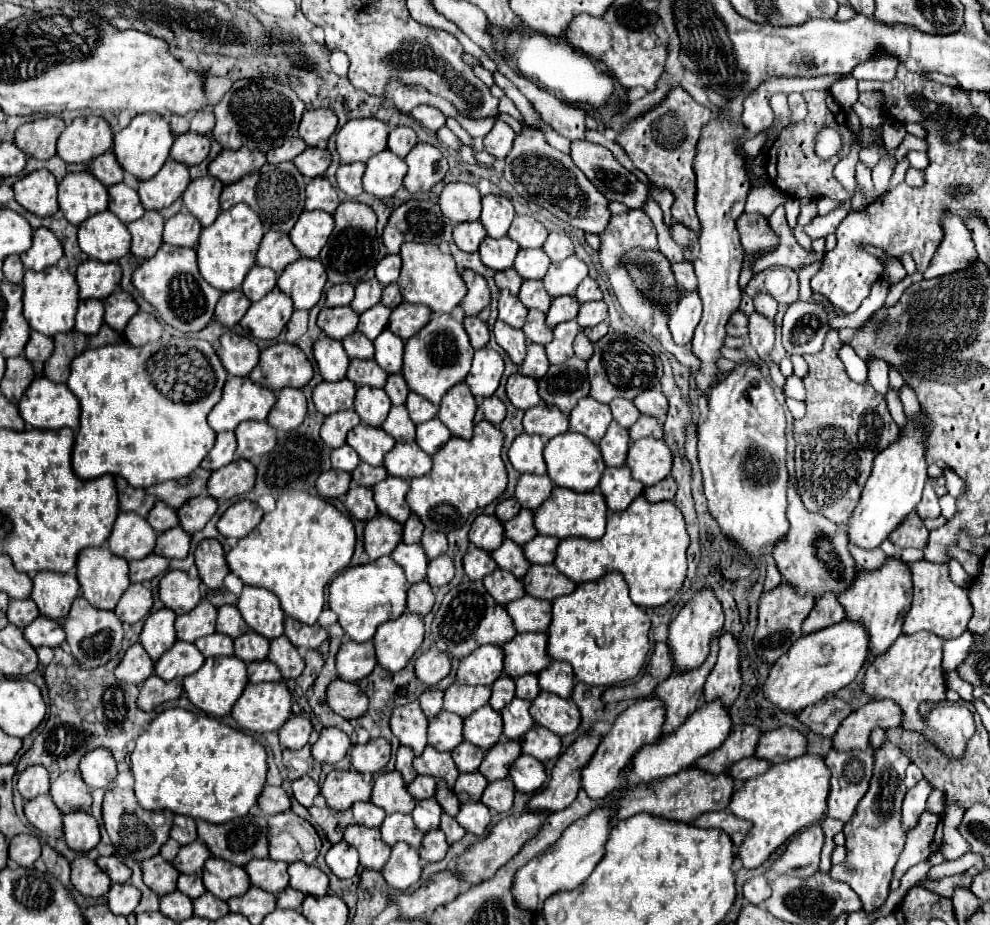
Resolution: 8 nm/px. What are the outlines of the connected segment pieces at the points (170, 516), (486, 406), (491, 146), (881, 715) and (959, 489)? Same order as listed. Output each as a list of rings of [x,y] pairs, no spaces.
[[[159,500],[159,502],[153,506],[151,514],[147,516],[147,522],[153,526],[153,530],[155,530],[157,534],[161,534],[161,532],[177,526],[177,524],[179,524],[179,516],[177,516],[177,510],[175,510],[175,508],[171,508],[171,506],[167,506],[165,502]]]
[[[489,396],[489,398],[485,398],[485,402],[479,406],[479,416],[481,416],[481,420],[487,420],[487,422],[491,422],[491,424],[495,424],[495,426],[499,426],[501,422],[503,422],[503,418],[505,418],[505,404],[497,398],[497,396]]]
[[[497,120],[497,124],[493,126],[493,130],[485,136],[485,150],[489,154],[493,154],[495,158],[507,158],[509,150],[513,148],[513,140],[515,140],[515,132],[511,130],[509,124],[505,124],[503,120]]]
[[[867,702],[857,712],[851,712],[833,736],[833,750],[867,750],[873,728],[899,726],[899,706],[895,702]]]
[[[945,468],[943,470],[943,476],[945,476],[945,480],[947,480],[947,492],[951,494],[951,496],[959,496],[959,494],[963,494],[963,480],[951,470],[951,468]]]

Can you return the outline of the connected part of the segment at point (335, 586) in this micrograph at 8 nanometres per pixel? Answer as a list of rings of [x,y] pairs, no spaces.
[[[383,556],[363,566],[347,568],[329,586],[329,608],[337,614],[345,634],[355,642],[371,640],[377,626],[399,618],[407,608],[407,578],[403,568],[391,558]]]

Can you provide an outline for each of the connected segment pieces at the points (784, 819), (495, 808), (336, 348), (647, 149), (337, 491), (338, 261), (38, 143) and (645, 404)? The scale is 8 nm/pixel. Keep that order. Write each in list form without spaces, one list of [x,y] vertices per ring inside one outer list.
[[[803,754],[799,758],[793,758],[791,762],[775,764],[765,774],[739,784],[735,794],[731,796],[727,810],[733,816],[753,824],[737,852],[737,856],[743,862],[743,868],[747,870],[759,868],[795,832],[815,822],[821,822],[827,810],[827,790],[829,770],[823,758],[815,754]]]
[[[505,778],[489,782],[481,802],[487,804],[491,812],[507,812],[513,806],[513,798],[515,798],[515,786],[509,778]]]
[[[319,336],[319,340],[313,346],[313,356],[323,380],[337,382],[345,378],[349,356],[343,350],[343,344],[339,340],[333,340],[329,336]]]
[[[671,88],[659,106],[633,118],[617,134],[615,142],[625,148],[633,164],[643,170],[657,188],[667,188],[673,192],[675,202],[671,214],[675,222],[681,222],[695,234],[699,234],[699,220],[695,214],[696,176],[693,158],[697,152],[697,142],[701,138],[701,128],[711,120],[711,110],[697,104],[683,88]]]
[[[327,470],[317,478],[315,486],[325,498],[343,498],[351,486],[351,474],[343,470]]]
[[[347,200],[347,202],[339,204],[339,208],[335,212],[335,230],[333,230],[327,246],[323,246],[321,256],[319,256],[331,282],[359,284],[367,276],[371,266],[375,268],[375,264],[379,260],[379,240],[375,234],[375,224],[377,224],[375,212],[367,204],[361,204],[355,200]]]
[[[47,116],[35,122],[27,122],[19,126],[15,132],[15,144],[33,158],[45,160],[55,156],[57,138],[65,130],[65,122],[57,116]]]
[[[645,390],[643,394],[639,394],[635,400],[635,406],[639,408],[641,414],[653,416],[657,420],[663,422],[663,418],[667,416],[667,398],[663,392],[659,390]]]

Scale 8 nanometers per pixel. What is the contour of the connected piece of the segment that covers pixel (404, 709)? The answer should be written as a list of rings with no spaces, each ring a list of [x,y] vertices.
[[[419,702],[397,706],[391,716],[391,730],[403,746],[413,748],[415,756],[419,756],[427,746],[427,716]]]

